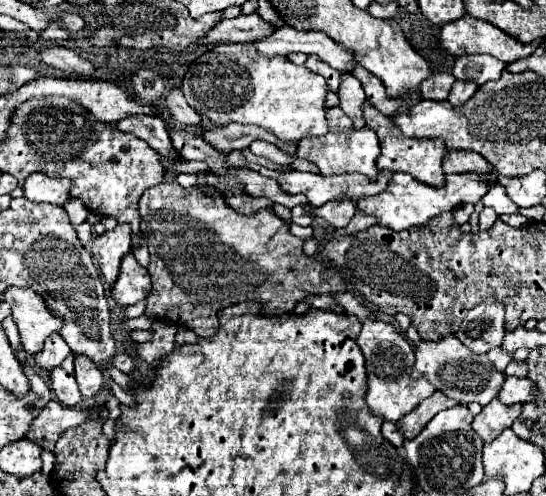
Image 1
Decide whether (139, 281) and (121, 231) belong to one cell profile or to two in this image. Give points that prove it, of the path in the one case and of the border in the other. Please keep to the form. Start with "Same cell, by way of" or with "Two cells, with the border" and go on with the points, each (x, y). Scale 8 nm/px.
Two cells, with the border (110, 288), (112, 285), (115, 285), (115, 282), (117, 281), (122, 259), (125, 257), (125, 254), (128, 254), (130, 251), (132, 251)

